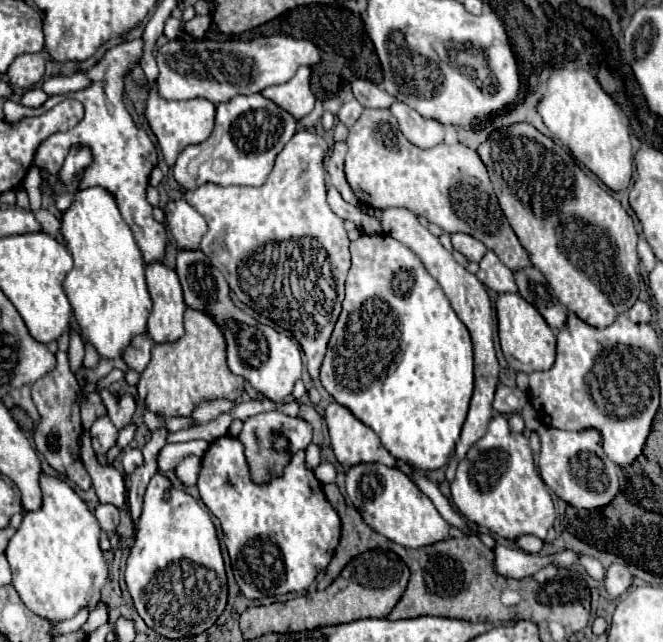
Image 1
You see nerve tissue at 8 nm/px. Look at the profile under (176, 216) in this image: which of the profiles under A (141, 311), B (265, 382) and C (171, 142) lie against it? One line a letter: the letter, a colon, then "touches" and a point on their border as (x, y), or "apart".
A: apart
B: touches (188, 249)
C: apart

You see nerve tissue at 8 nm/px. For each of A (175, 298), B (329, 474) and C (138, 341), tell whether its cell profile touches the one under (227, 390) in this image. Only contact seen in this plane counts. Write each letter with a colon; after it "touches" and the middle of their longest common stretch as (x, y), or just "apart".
A: touches (178, 337)
B: apart
C: touches (150, 358)

